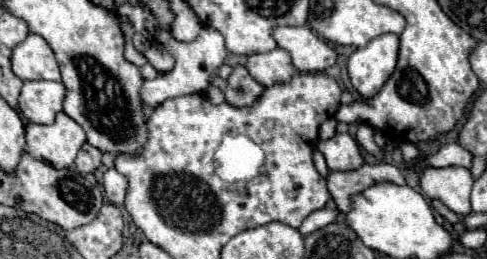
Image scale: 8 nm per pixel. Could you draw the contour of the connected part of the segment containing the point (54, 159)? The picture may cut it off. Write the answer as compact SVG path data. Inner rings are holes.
M59 112L53 124L27 124L25 140L25 152L33 158L49 162L53 168L69 168L85 142L85 130L65 112Z

